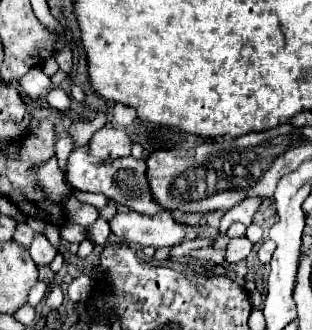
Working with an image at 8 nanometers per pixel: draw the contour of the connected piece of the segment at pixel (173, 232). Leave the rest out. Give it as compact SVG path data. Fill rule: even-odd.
M162 211L154 217L140 213L116 213L110 219L110 231L124 243L140 245L140 247L174 247L182 243L186 225L180 225L172 219L170 211Z

